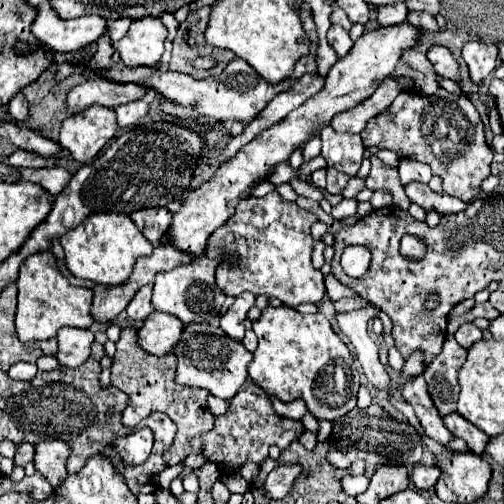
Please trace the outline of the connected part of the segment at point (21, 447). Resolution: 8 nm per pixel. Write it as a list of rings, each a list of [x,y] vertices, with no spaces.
[[[25,442],[17,444],[17,452],[13,456],[13,464],[15,466],[25,466],[31,460],[33,460],[33,446],[31,444],[25,444]]]

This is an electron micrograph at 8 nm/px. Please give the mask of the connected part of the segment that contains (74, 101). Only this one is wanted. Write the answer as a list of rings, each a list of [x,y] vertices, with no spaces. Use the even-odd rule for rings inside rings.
[[[91,78],[81,86],[75,86],[67,94],[67,108],[71,112],[83,112],[93,104],[101,104],[105,108],[117,108],[121,104],[129,104],[133,100],[141,100],[147,88],[141,84],[119,84],[105,78]]]

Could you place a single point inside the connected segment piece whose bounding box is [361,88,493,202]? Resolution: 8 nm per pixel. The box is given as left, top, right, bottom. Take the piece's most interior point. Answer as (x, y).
(446, 131)

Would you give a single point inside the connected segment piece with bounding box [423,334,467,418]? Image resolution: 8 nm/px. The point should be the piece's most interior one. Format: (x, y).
(441, 376)

